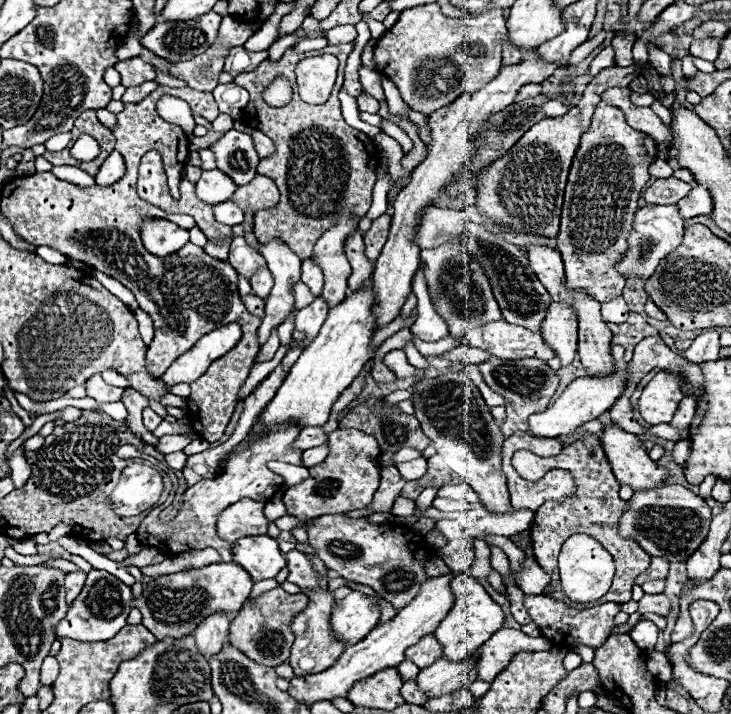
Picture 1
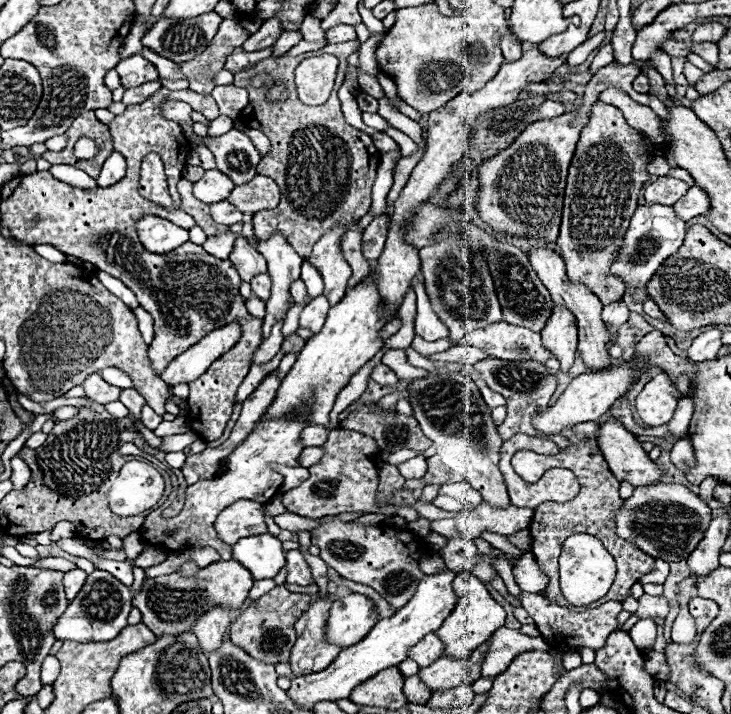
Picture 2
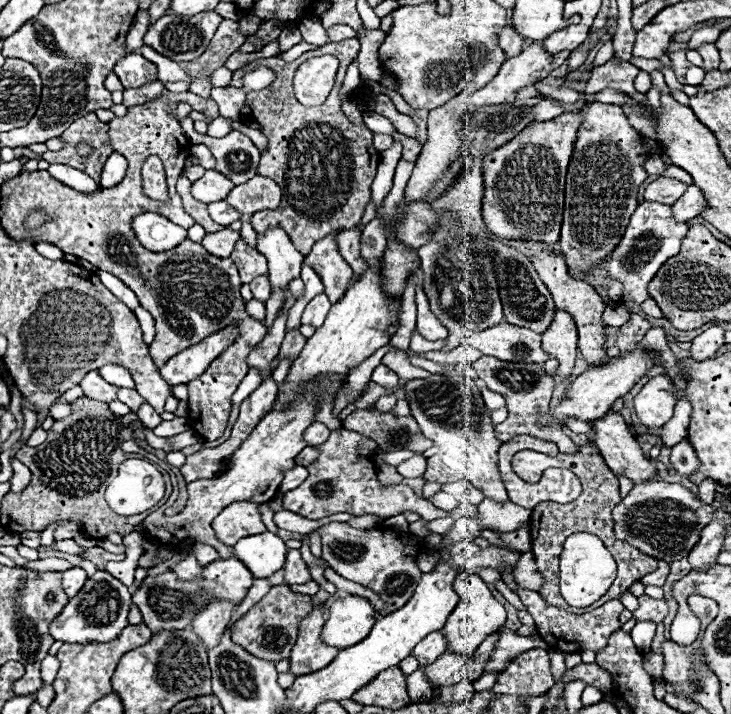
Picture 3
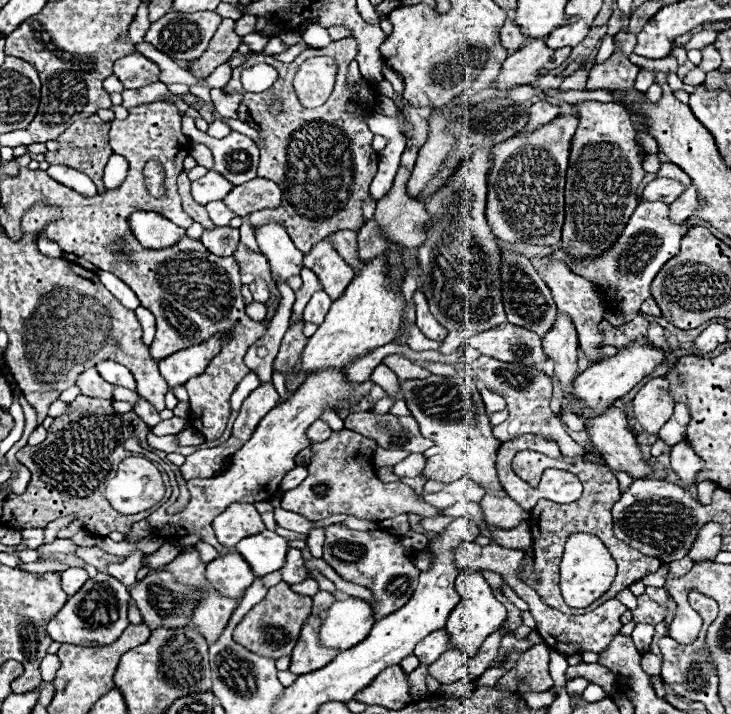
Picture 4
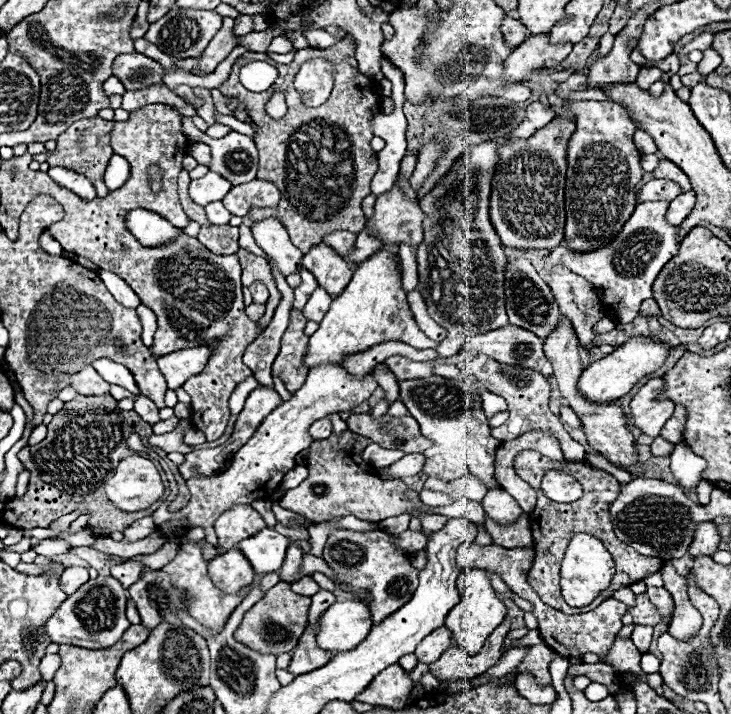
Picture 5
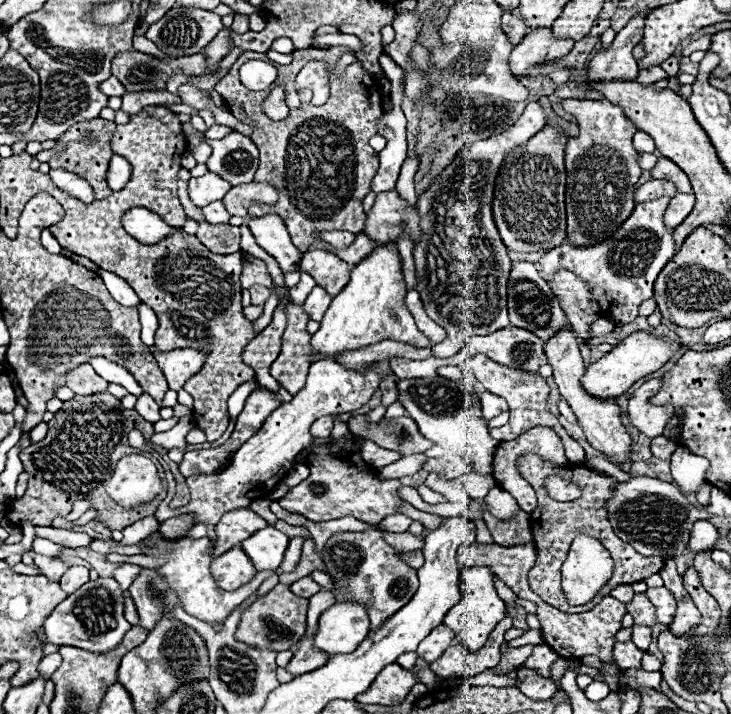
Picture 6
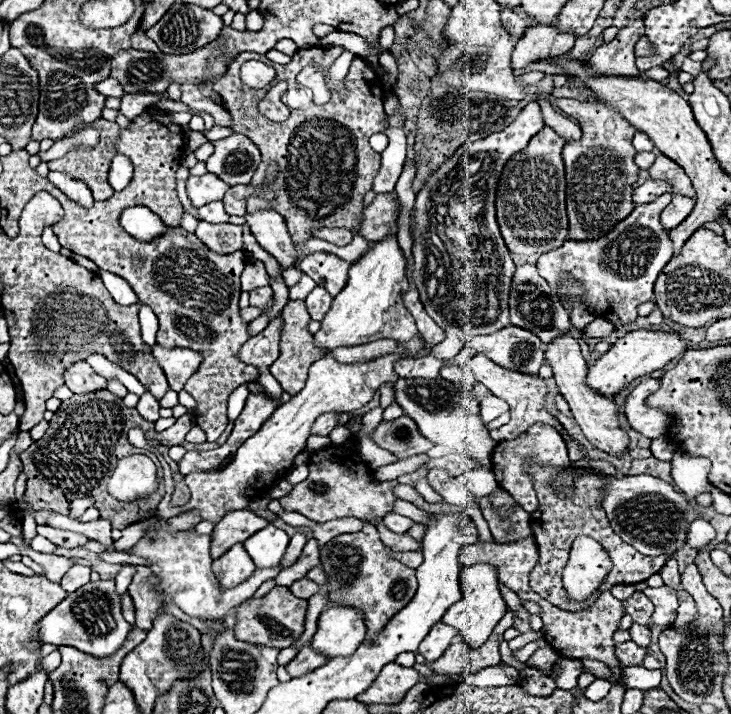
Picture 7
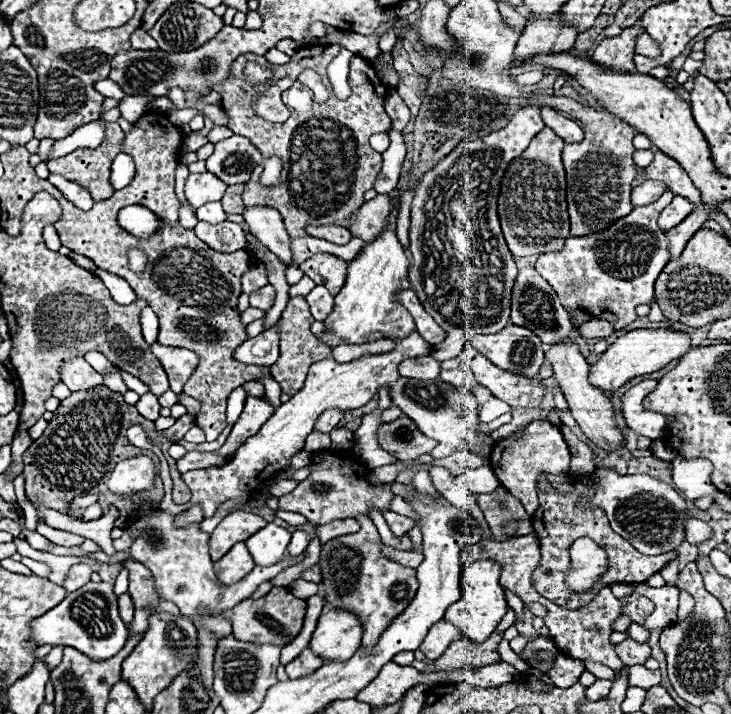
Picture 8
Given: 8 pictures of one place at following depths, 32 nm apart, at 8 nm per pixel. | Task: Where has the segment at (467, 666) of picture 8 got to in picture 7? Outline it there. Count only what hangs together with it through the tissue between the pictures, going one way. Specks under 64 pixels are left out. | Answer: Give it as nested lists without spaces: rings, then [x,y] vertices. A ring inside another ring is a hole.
[[[506,612],[506,616],[500,620],[500,624],[494,628],[490,638],[486,640],[484,646],[472,650],[464,642],[450,644],[448,650],[430,664],[430,668],[436,674],[452,676],[452,674],[476,674],[488,666],[500,664],[500,652],[498,646],[504,640],[502,634],[512,626],[512,612]]]

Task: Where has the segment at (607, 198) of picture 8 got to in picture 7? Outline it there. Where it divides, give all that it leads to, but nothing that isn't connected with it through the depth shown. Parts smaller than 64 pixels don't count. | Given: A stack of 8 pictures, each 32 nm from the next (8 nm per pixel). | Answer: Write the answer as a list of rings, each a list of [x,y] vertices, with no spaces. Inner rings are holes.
[[[558,98],[552,104],[574,116],[582,128],[580,140],[570,140],[564,146],[566,164],[566,208],[568,208],[568,238],[588,240],[606,234],[616,222],[622,222],[632,210],[632,190],[640,168],[634,162],[636,150],[632,136],[636,128],[620,116],[620,112],[606,102],[578,102],[572,98]],[[616,198],[616,202],[608,202]]]

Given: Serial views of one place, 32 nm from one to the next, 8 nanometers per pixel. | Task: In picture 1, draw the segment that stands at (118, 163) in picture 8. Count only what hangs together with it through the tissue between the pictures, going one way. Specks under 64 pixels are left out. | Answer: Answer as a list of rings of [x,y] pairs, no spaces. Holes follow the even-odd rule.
[[[114,150],[114,152],[104,160],[104,164],[100,166],[100,172],[96,174],[96,184],[110,186],[110,184],[114,184],[120,176],[124,176],[124,160],[122,160],[122,156]]]

